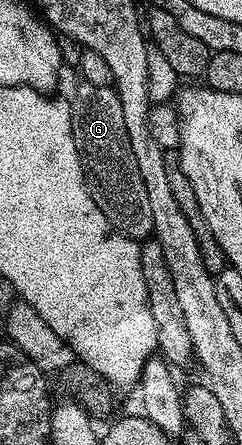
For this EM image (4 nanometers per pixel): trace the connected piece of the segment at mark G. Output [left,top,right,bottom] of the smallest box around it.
[70,83,151,243]

